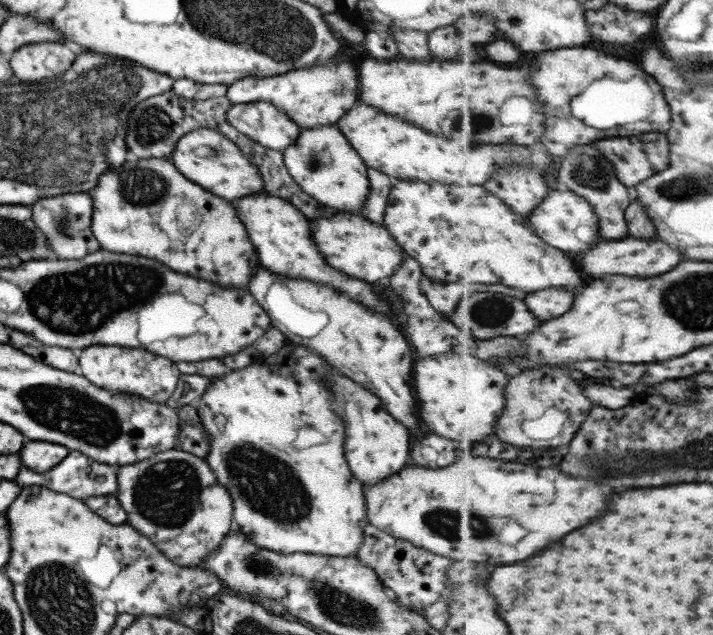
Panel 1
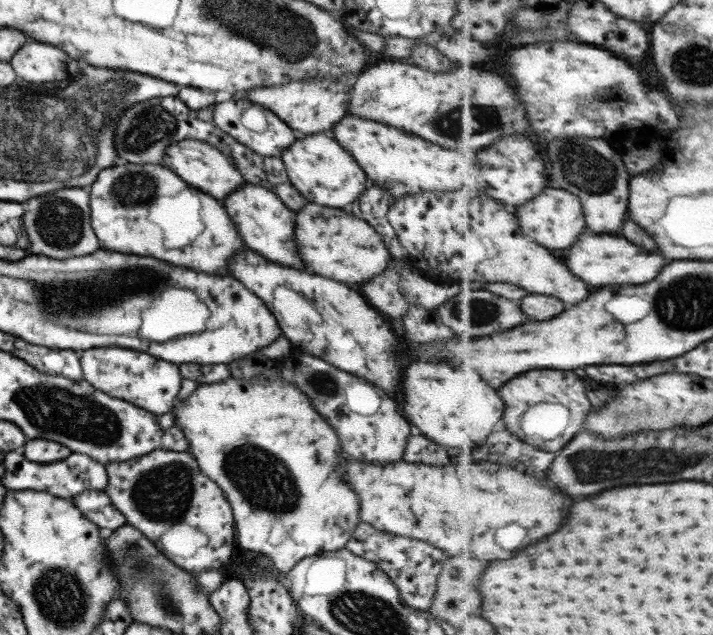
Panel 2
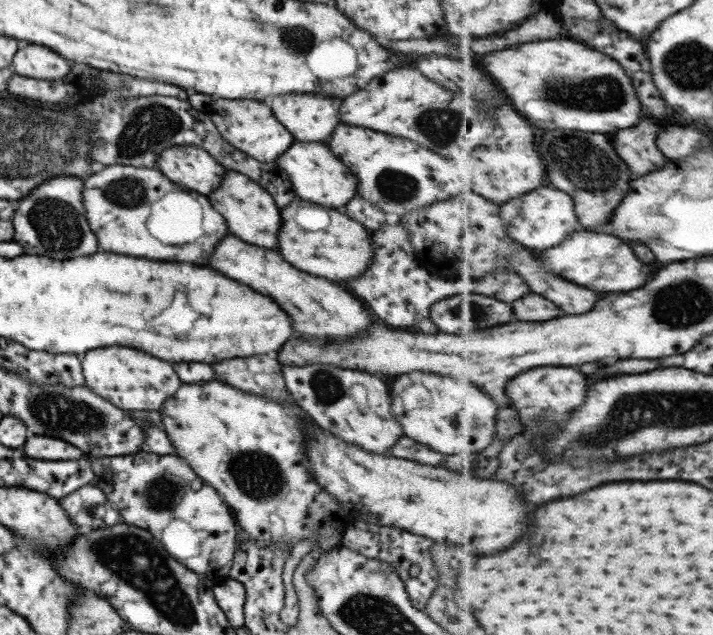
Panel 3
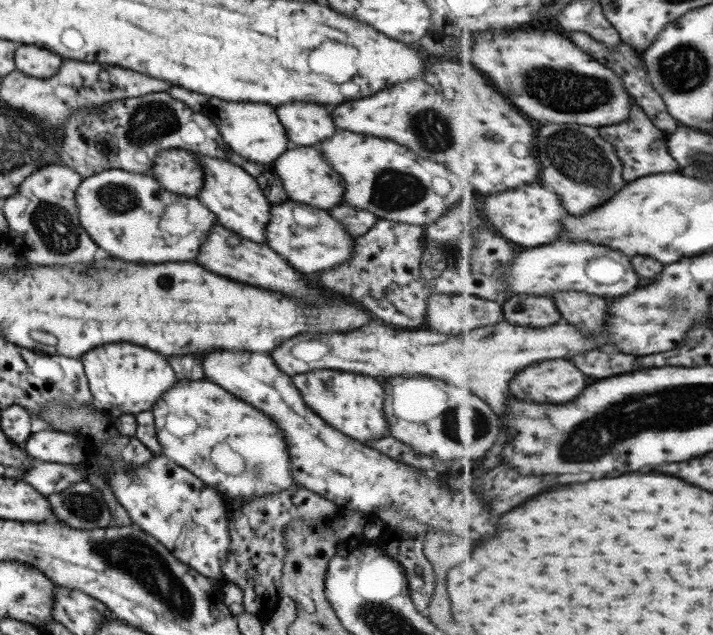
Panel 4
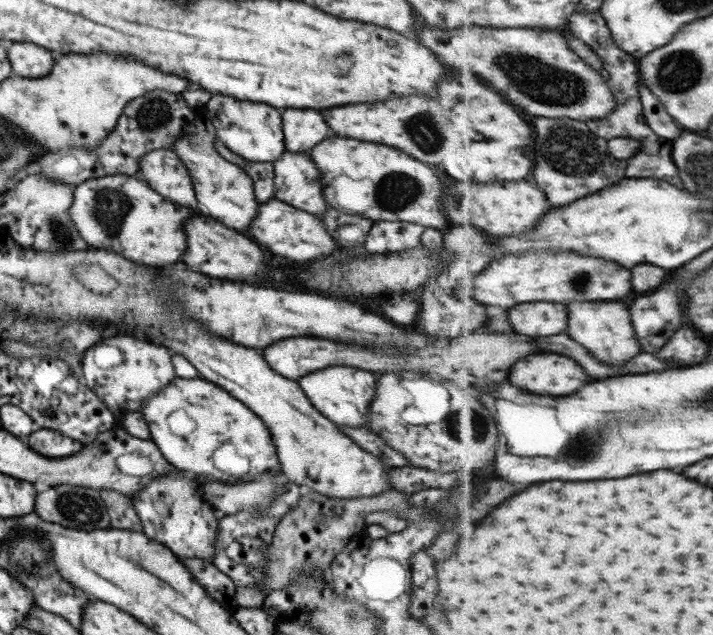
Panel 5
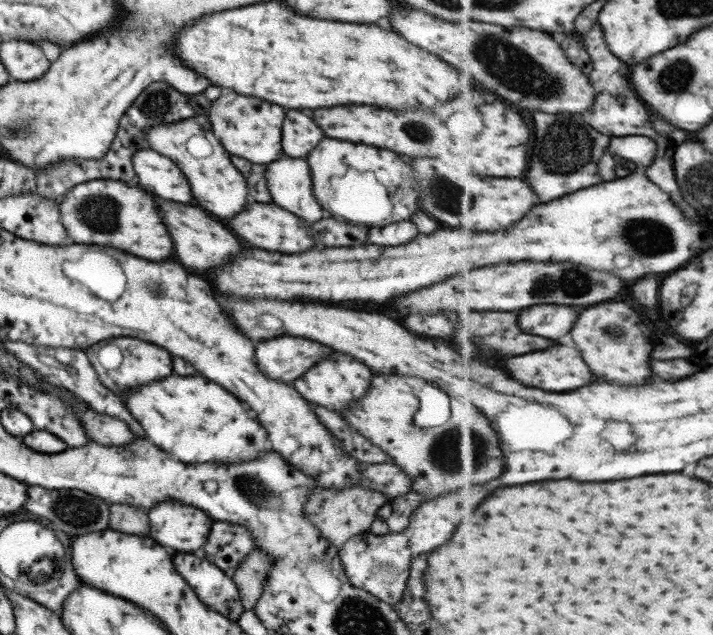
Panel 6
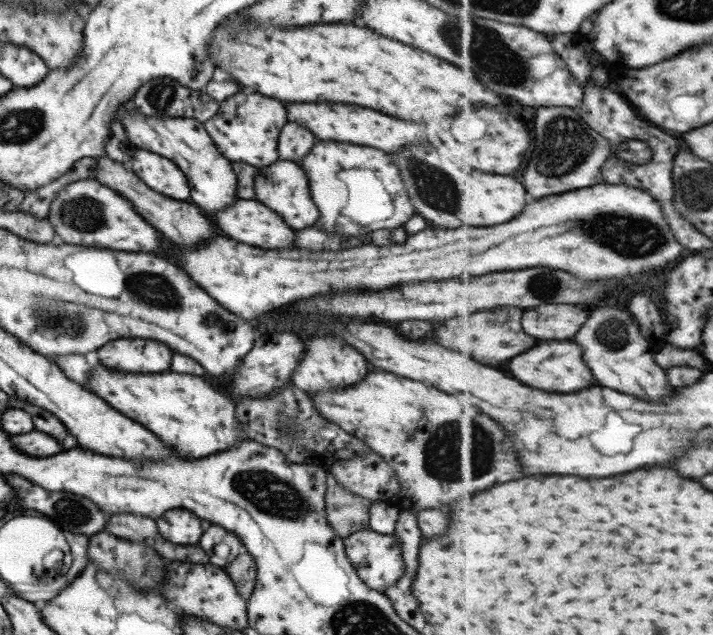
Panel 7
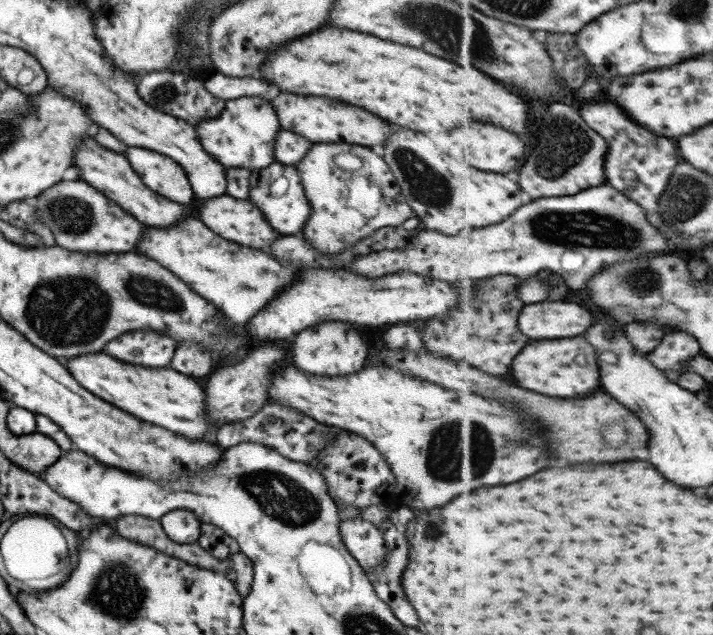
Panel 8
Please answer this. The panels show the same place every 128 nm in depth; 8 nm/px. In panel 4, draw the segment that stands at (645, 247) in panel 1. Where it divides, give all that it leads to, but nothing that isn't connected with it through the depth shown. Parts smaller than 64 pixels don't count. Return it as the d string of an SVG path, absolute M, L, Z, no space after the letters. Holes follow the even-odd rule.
M557 240L557 242L553 242L553 244L549 244L549 246L543 246L543 248L531 248L531 250L525 250L525 254L521 252L521 254L517 254L515 256L515 260L513 260L513 266L511 266L511 272L506 273L509 274L509 281L511 282L511 290L515 292L515 294L539 294L539 296L551 296L553 292L557 292L557 290L579 290L579 292L589 292L589 294L597 294L597 296L623 296L623 294L629 294L631 290L635 290L637 286L639 286L639 282L641 282L641 278L639 278L640 274L636 272L634 265L631 262L631 258L629 256L625 256L623 252L619 252L619 250L613 250L613 248L609 248L609 246L601 246L601 244L593 244L593 242L587 242L587 240Z

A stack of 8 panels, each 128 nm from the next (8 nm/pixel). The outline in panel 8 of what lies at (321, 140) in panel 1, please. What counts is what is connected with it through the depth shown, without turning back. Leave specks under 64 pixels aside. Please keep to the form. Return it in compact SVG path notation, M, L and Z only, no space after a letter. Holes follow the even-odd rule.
M275 162L267 168L250 169L250 176L249 194L247 196L265 214L265 219L271 224L273 231L277 232L279 237L299 234L303 224L307 222L309 214L311 214L311 207L309 207L307 197L303 194L301 179L297 174L297 170L295 170L295 166ZM255 172L259 172L259 174L255 174ZM253 180L257 180L257 182L253 184ZM273 188L277 188L279 194Z

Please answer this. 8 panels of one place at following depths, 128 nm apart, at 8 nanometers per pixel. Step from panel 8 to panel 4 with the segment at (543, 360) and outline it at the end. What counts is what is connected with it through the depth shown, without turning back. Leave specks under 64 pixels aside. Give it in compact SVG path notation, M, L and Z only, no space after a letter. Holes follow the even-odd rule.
M567 360L529 366L511 384L515 398L539 404L569 404L587 388L587 376Z

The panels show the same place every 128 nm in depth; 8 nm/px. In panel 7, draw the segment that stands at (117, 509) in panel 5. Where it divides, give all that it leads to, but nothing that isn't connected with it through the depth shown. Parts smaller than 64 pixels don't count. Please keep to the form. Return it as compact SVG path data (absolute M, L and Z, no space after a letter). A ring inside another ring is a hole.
M129 513L109 514L106 517L103 530L127 541L149 543L151 548L167 562L185 561L193 564L208 562L207 555L197 545L175 545L164 541L157 532L154 519Z

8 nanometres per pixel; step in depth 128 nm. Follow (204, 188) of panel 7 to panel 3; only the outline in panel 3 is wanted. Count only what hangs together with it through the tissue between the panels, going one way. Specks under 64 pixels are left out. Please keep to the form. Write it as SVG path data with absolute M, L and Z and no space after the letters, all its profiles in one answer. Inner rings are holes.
M225 167L225 174L221 178L219 186L213 192L207 194L209 203L223 219L227 230L237 236L239 240L259 246L259 248L277 248L277 232L281 228L281 216L279 208L275 206L273 198L256 182L251 182L241 172L235 172Z

